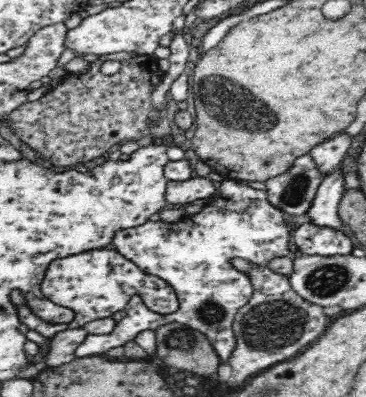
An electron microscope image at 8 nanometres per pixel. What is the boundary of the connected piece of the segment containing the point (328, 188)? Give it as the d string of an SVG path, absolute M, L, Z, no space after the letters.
M333 169L327 173L323 182L318 186L317 194L313 198L311 208L307 214L312 217L311 222L319 226L329 226L339 229L342 220L337 214L338 206L345 190L345 177L341 169Z

